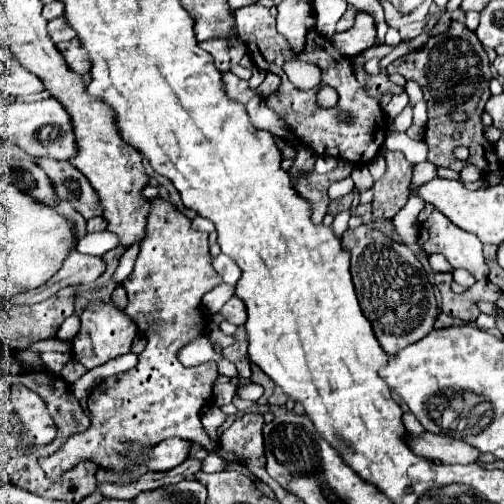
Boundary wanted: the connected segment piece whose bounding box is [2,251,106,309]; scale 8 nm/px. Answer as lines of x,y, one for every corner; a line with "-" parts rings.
72,251
70,257
64,261
64,267
42,287
34,291
26,291
20,295
14,295
12,299
2,303
2,309
8,309
12,305
34,305
40,303
52,295
56,295
60,289
70,285
82,285
96,281
106,271
106,261
102,257
82,255
78,251

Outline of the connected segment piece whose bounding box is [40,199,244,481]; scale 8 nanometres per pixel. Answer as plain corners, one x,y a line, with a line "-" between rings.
152,199
140,255
134,271
124,279
128,291
128,305
124,311
138,323
148,345
140,353
134,369
106,377
88,393
88,411
92,413
90,427
70,435
56,453
40,459
40,467
48,479
60,481
62,475
80,461
92,461
116,473
140,467
144,461
130,451
130,443
138,443
140,449
152,449
170,437
194,441
206,451
218,453
228,463
244,463
240,455
218,449
218,441
212,441
200,423
200,411
210,405
212,385
220,375
216,361
196,367
184,367
178,361
178,351
182,347
206,335
202,297
222,283
210,261
208,233
192,229
190,219
168,201

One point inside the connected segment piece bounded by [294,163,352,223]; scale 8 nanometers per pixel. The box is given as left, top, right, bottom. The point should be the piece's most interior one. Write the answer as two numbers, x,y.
314,187

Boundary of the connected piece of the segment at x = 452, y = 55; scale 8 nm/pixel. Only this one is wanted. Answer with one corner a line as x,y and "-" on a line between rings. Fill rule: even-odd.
458,25
460,29
452,29
444,37
438,39
438,43
430,43
430,49
420,49
418,57
414,57
414,51
396,63
388,67
388,73
400,73
406,79
416,81
422,91
428,105
428,125
426,125
426,137
424,141
430,147
428,161
436,167
450,167
454,171
462,169
462,161
454,157
456,147
466,147
472,153
484,149
486,153
494,153
492,145
484,139
484,125
482,125
482,113
484,105
490,99
488,83
492,79
492,71
488,67
488,55
478,41
474,33
462,33
466,31
464,25
-
462,109
470,113
470,119
466,123
454,123
448,117
448,111

